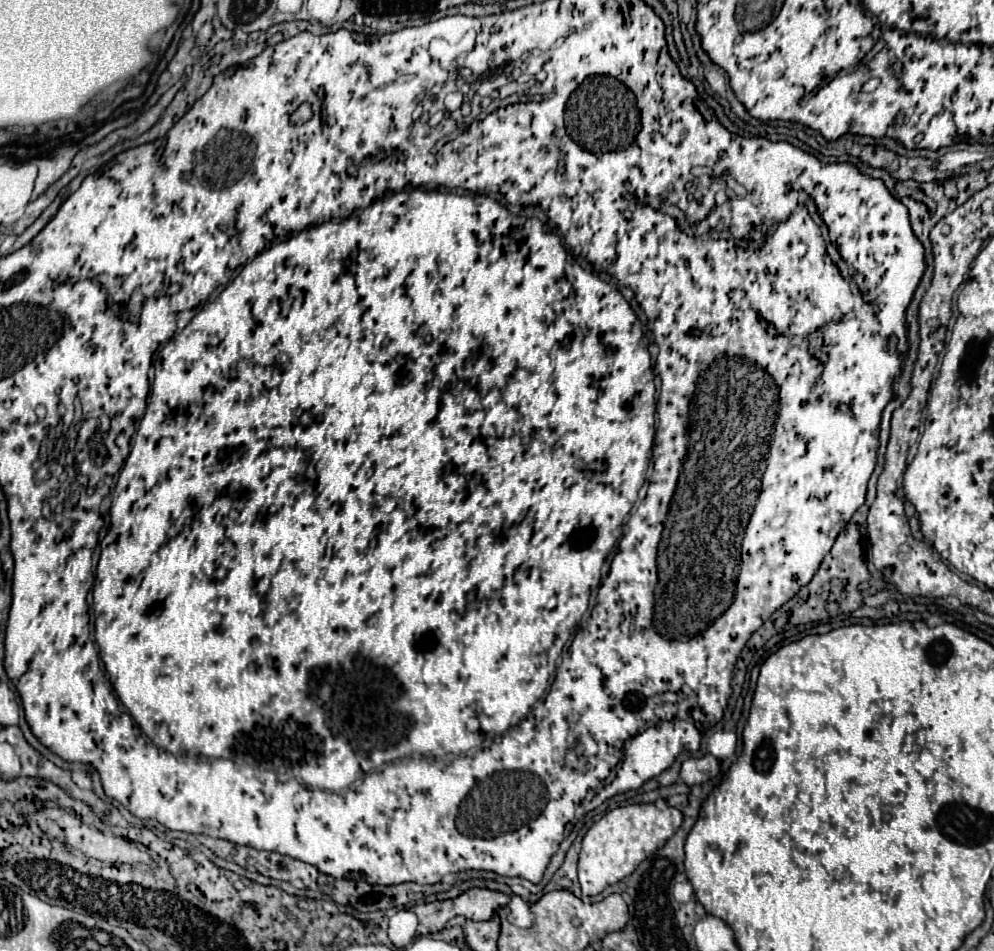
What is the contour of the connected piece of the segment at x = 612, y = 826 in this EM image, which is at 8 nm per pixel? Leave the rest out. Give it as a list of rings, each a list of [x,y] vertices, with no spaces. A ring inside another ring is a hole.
[[[632,804],[624,808],[610,810],[602,820],[598,820],[584,836],[580,860],[578,860],[578,880],[584,896],[596,896],[604,888],[616,884],[636,870],[636,866],[666,844],[666,840],[680,828],[682,812],[676,808],[656,808],[654,804]]]

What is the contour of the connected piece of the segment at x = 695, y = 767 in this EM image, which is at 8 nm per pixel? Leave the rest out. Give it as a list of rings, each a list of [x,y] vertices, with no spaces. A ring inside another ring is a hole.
[[[706,754],[702,758],[686,758],[682,762],[680,778],[684,784],[694,786],[694,784],[704,784],[704,782],[712,780],[718,772],[720,772],[718,760],[710,754]]]

